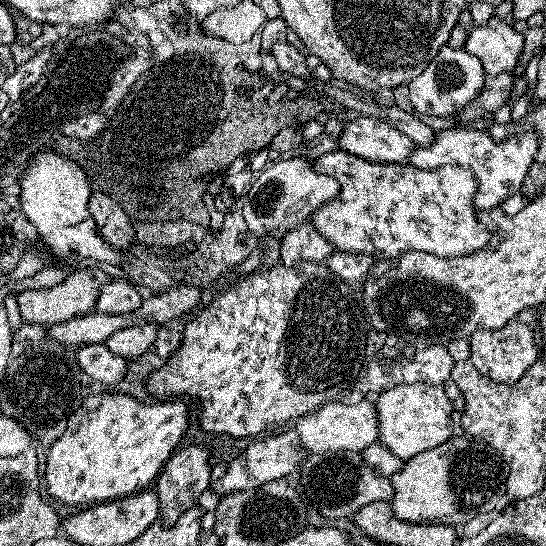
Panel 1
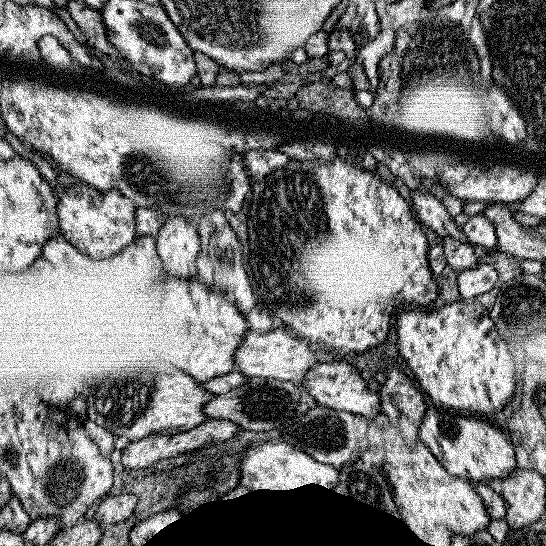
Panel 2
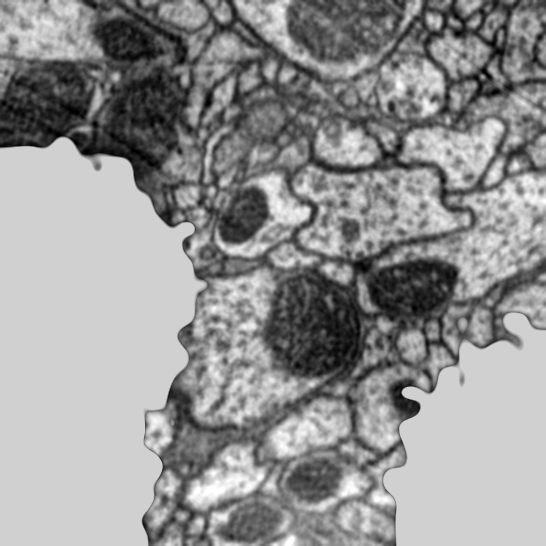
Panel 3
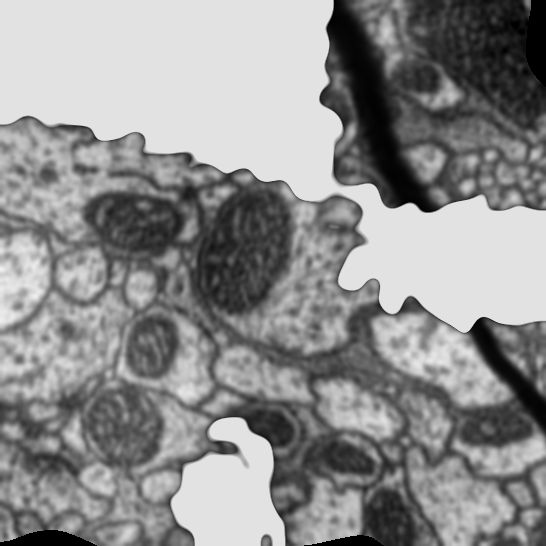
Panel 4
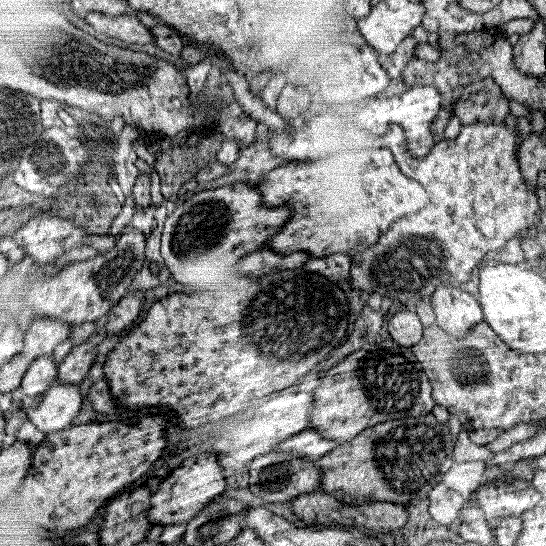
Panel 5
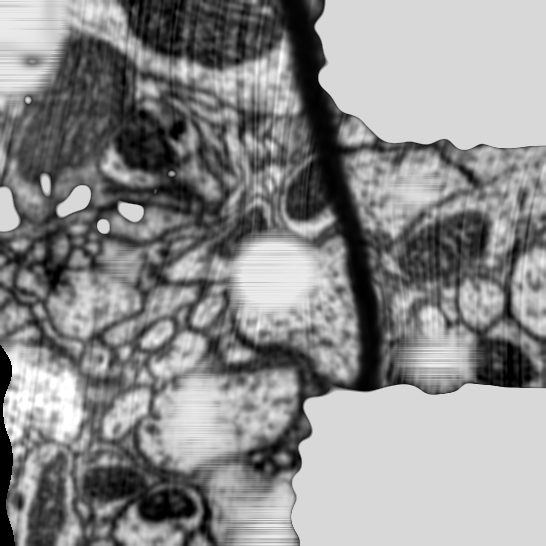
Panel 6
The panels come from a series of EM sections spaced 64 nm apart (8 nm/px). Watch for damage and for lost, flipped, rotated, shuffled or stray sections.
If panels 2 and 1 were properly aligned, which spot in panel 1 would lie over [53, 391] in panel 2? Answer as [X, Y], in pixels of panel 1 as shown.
[536, 490]

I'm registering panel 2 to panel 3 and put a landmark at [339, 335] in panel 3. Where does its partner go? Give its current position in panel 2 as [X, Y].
[264, 239]

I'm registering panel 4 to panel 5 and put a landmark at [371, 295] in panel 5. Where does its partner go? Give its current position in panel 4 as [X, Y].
[173, 243]

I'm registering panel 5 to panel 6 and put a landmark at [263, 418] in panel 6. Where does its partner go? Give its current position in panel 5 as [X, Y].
[141, 450]

